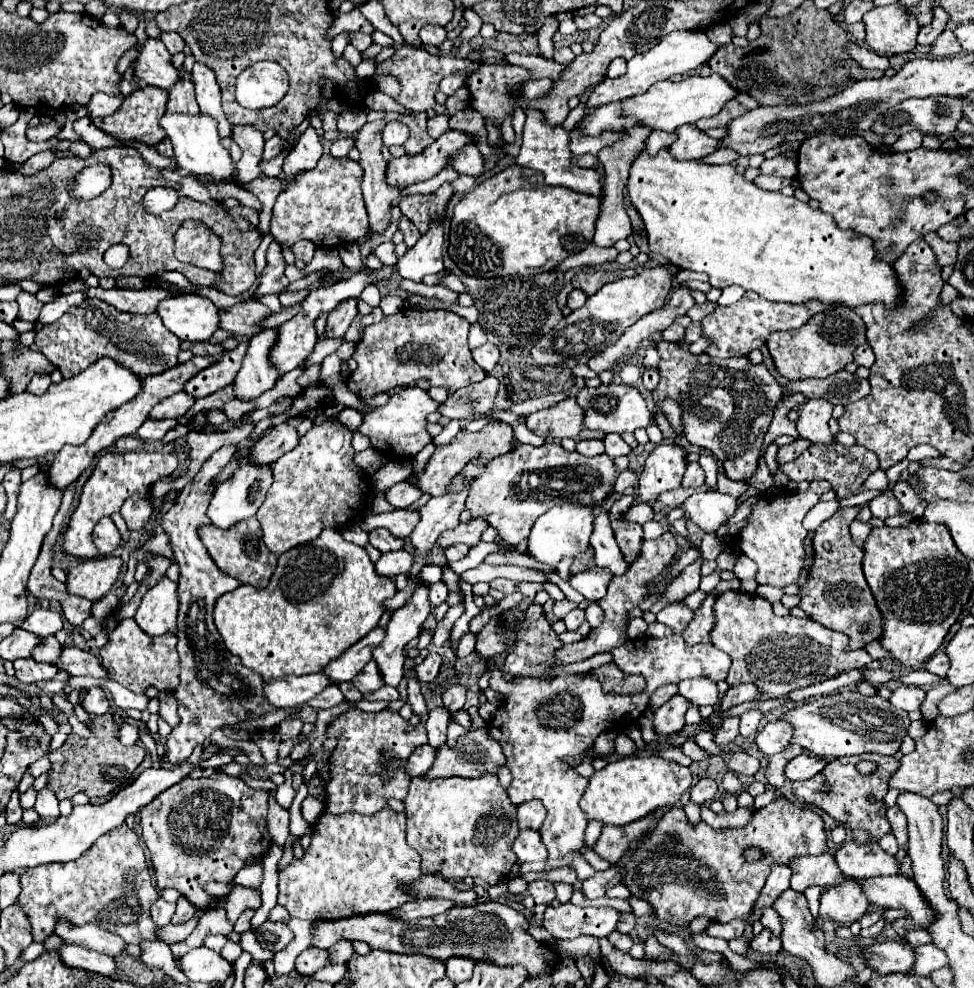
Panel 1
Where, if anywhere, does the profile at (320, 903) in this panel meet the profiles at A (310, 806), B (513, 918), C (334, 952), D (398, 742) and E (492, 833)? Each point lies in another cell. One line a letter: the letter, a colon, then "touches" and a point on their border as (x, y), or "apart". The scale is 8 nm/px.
A: touches (319, 816)
B: touches (352, 916)
C: apart
D: touches (356, 812)
E: touches (411, 845)

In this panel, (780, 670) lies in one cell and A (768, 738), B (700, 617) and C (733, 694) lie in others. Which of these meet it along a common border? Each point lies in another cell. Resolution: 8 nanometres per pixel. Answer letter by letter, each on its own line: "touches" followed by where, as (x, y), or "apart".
A: apart
B: touches (715, 619)
C: touches (749, 683)

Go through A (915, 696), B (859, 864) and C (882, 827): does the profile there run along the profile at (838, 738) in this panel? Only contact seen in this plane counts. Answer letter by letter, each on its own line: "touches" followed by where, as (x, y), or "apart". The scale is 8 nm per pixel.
A: touches (896, 707)
B: apart
C: touches (864, 753)

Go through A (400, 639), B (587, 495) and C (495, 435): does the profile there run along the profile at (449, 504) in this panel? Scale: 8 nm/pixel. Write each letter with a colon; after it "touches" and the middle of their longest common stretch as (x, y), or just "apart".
A: touches (410, 599)
B: touches (467, 494)
C: touches (459, 476)

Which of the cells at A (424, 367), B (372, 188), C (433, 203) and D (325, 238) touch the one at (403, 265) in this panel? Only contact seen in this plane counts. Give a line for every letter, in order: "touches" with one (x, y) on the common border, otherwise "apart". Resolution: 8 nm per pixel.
A: apart
B: apart
C: touches (430, 226)
D: apart

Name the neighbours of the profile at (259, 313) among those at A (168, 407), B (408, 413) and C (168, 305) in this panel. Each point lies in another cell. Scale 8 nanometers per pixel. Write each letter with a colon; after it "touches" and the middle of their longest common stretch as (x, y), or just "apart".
A: apart
B: apart
C: touches (219, 319)

